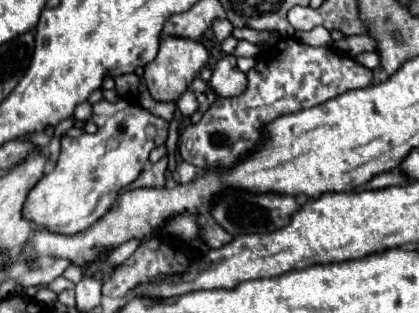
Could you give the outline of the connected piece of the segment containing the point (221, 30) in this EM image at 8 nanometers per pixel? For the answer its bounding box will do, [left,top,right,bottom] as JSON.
[211,18,233,42]

